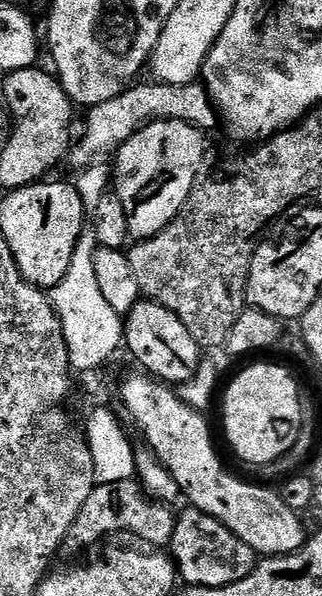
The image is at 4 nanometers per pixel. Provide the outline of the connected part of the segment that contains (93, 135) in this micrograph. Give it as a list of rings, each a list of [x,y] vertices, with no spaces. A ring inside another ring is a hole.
[[[153,79],[147,81],[147,85],[131,84],[129,89],[116,95],[116,99],[108,99],[108,103],[100,103],[88,110],[85,114],[86,130],[83,131],[79,141],[77,138],[76,144],[68,153],[68,165],[71,165],[74,171],[81,171],[101,162],[106,156],[109,158],[117,154],[118,148],[137,129],[143,129],[145,125],[150,125],[154,121],[179,121],[203,131],[219,128],[218,110],[210,100],[210,92],[206,90],[205,84],[193,81],[183,85],[173,85]]]

